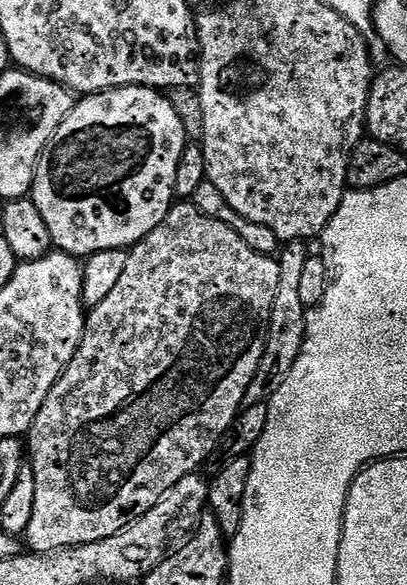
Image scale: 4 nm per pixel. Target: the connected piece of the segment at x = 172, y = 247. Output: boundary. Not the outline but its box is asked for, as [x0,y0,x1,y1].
[24,201,280,555]

